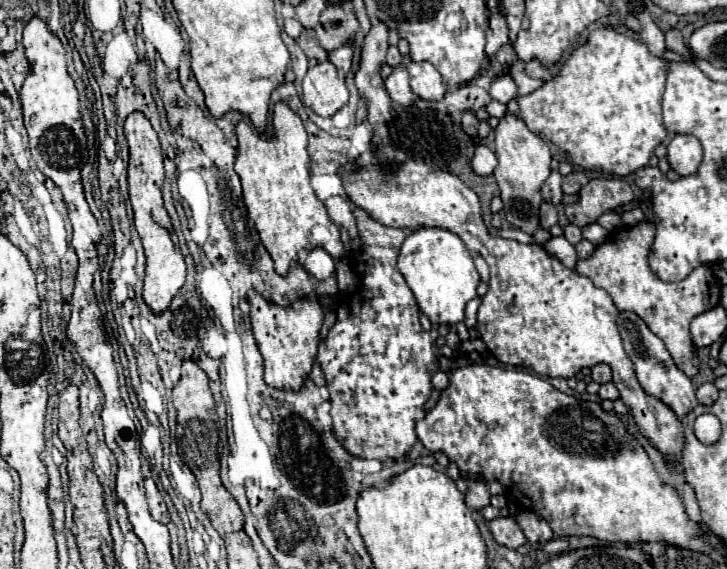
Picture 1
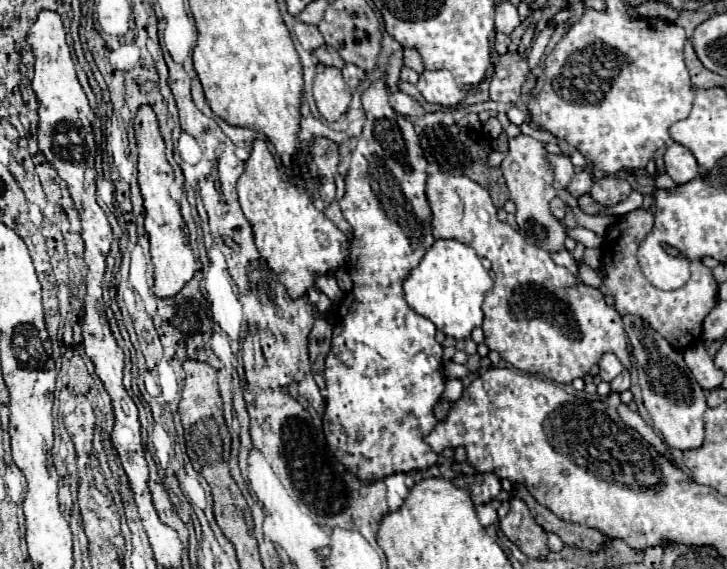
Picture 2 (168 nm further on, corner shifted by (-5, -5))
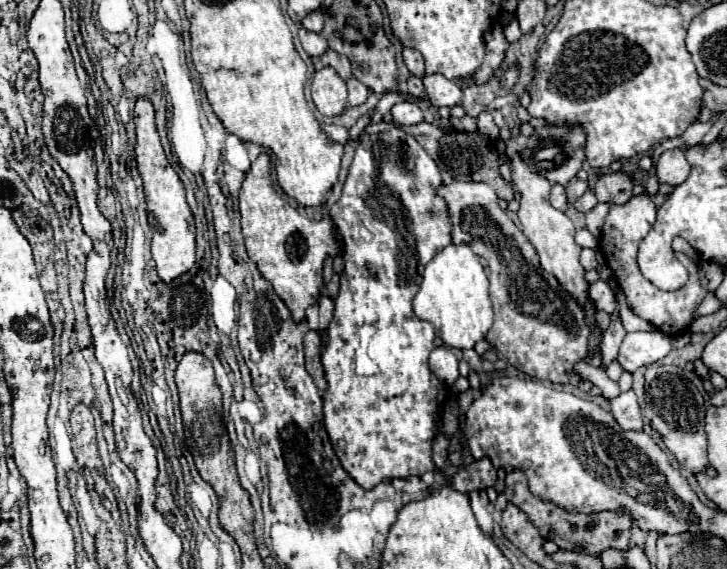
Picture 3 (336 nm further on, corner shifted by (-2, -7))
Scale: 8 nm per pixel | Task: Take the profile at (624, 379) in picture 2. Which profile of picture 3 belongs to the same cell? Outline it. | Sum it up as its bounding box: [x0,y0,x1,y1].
[619,331,671,371]

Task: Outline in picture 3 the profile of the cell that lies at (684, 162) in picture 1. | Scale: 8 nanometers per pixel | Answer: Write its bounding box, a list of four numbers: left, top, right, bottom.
[655,149,691,187]

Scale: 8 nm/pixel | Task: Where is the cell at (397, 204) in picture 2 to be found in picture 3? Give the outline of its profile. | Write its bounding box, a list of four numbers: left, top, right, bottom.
[321,123,451,489]

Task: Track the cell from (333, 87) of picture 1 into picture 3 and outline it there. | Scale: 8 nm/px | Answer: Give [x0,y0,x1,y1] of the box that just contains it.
[313,67,347,117]

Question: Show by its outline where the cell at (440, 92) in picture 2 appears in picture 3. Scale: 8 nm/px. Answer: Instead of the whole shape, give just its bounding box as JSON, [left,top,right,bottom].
[423,75,463,107]

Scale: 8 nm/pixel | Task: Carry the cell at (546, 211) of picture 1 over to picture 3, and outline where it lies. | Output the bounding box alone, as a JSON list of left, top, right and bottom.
[551,185,567,211]

